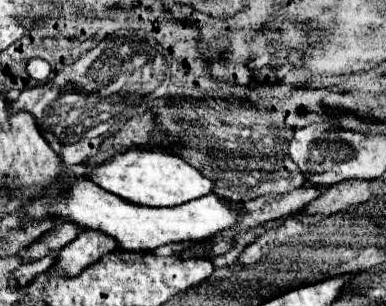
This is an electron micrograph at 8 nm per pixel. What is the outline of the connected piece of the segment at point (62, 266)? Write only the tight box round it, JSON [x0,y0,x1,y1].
[54,231,116,275]

